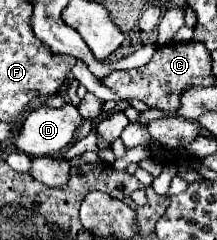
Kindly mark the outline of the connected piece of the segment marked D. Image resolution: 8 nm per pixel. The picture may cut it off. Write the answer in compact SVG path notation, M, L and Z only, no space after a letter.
M66 103L60 109L34 109L22 125L16 147L30 157L52 155L54 151L60 151L74 141L80 125L82 115L72 103Z

